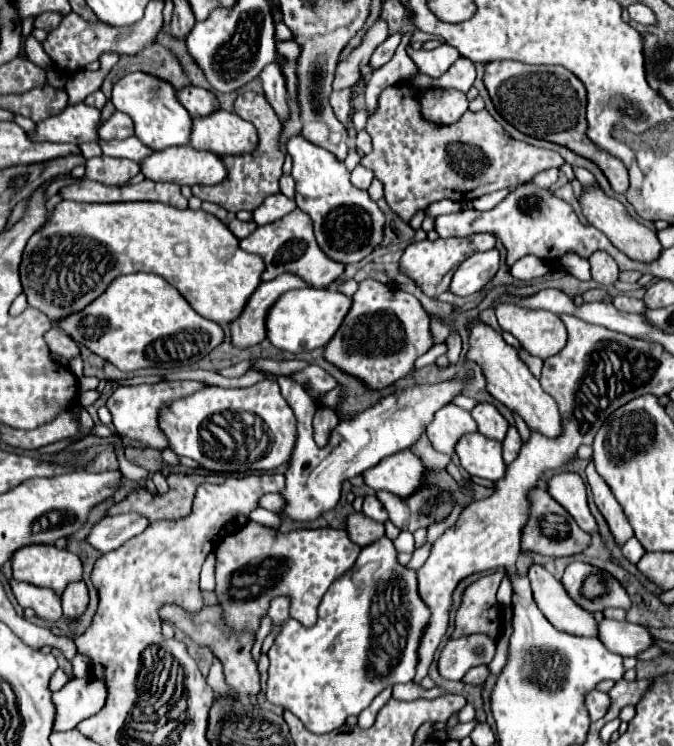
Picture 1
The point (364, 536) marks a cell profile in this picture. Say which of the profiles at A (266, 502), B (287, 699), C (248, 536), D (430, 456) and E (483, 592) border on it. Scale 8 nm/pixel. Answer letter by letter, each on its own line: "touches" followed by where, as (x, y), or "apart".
A: apart
B: touches (374, 541)
C: touches (350, 539)
D: apart
E: apart

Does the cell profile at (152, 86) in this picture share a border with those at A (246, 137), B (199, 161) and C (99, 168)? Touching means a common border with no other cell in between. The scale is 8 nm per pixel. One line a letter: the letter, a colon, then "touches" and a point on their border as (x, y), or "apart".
A: touches (189, 130)
B: touches (170, 146)
C: apart

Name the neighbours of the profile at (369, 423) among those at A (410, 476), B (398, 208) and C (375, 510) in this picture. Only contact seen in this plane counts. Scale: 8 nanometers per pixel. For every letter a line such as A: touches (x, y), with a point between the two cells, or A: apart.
A: touches (384, 459)
B: apart
C: apart

